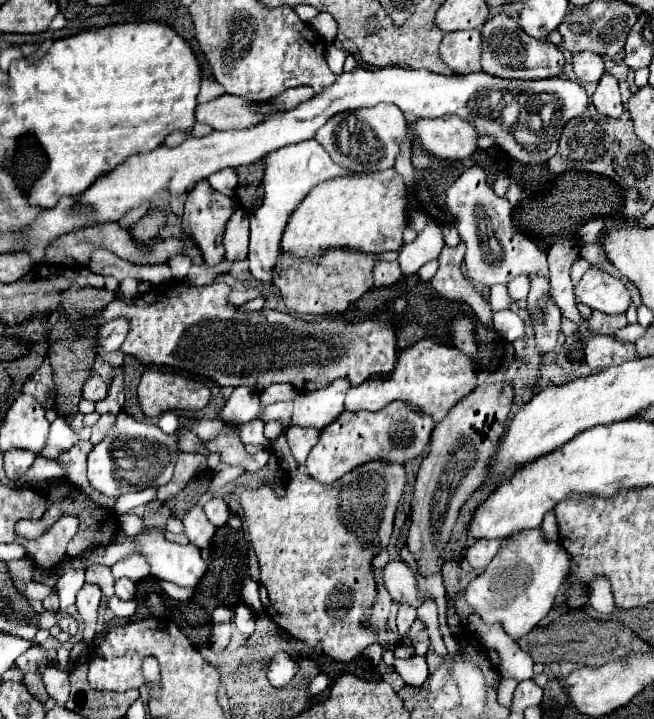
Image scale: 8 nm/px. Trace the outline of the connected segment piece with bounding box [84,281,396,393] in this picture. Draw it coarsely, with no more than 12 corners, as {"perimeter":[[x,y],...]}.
{"perimeter":[[168,281],[92,323],[120,351],[254,393],[352,387],[396,363],[360,323],[240,313],[230,287]]}

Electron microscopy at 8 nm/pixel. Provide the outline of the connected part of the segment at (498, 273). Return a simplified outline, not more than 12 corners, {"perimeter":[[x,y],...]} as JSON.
{"perimeter":[[470,167],[446,191],[478,287],[548,275],[512,205]]}

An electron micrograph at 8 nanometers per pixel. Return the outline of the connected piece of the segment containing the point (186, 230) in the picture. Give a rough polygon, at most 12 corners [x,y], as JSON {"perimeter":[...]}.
{"perimeter":[[198,181],[188,193],[182,233],[204,263],[224,259],[232,197]]}

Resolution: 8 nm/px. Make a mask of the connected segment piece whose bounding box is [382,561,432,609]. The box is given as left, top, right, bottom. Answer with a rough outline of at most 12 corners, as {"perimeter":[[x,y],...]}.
{"perimeter":[[402,561],[384,567],[382,581],[392,599],[418,609],[432,599],[418,591]]}

